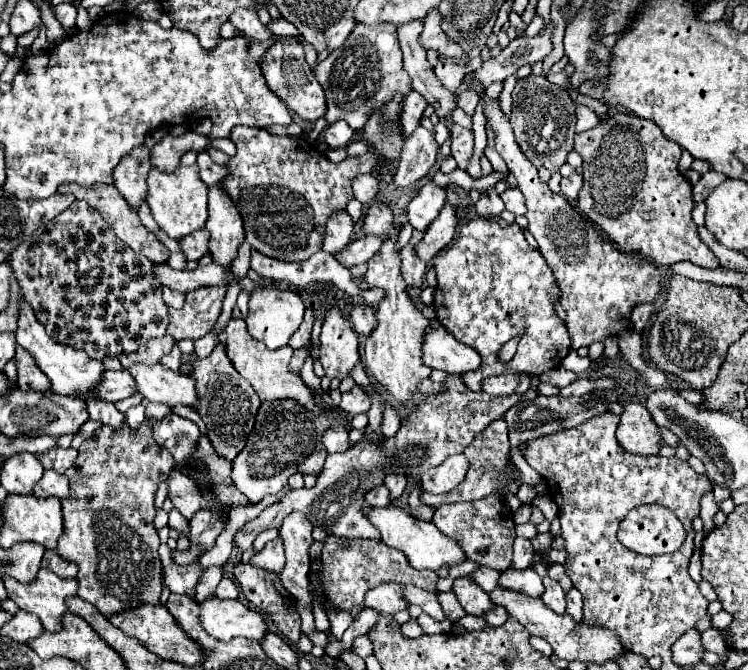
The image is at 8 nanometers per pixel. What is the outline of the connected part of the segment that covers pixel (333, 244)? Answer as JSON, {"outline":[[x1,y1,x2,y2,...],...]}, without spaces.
{"outline":[[345,209,333,213,333,217,329,217,329,221,325,225,323,251,335,253,335,251,343,249,351,241,351,231,353,231,351,215]]}

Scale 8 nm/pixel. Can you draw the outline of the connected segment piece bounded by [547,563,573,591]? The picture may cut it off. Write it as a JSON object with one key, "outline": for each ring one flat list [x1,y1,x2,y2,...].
{"outline":[[553,563,553,565,547,565,547,571,549,571,549,577,555,579,565,591,573,589,573,583,569,581,567,573,565,573,565,565,559,565,559,563]]}

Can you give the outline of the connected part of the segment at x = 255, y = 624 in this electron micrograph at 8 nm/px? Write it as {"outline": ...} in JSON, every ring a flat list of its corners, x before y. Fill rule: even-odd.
{"outline":[[207,599,201,603,199,617,203,629,217,641,225,643,233,637,261,641,261,637,267,633,265,617,239,599]]}

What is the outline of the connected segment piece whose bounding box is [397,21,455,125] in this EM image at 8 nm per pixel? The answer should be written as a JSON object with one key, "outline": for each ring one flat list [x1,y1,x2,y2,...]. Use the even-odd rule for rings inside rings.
{"outline":[[407,21,405,25,397,27,403,51,403,65,411,77,413,89,419,91,431,105,435,105,435,113,439,117,447,117,451,125,451,111,455,109,455,97,435,77,433,67,425,57,425,49,421,49,421,43,417,41,421,29,423,29,421,21]]}

